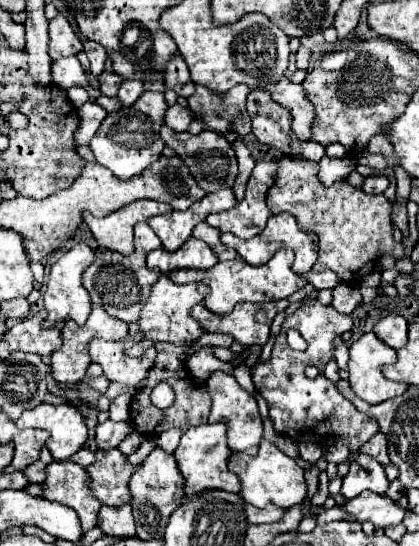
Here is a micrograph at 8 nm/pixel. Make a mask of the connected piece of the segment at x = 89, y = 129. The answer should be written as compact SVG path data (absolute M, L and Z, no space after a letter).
M86 102L86 104L78 106L76 112L80 118L80 126L74 134L74 142L76 142L76 146L88 146L90 138L96 134L100 122L106 118L108 112L102 106L98 106L96 102Z

